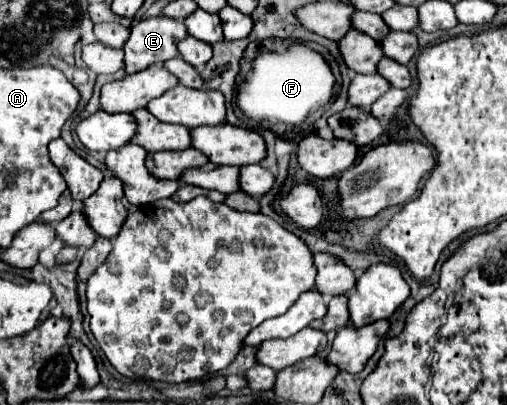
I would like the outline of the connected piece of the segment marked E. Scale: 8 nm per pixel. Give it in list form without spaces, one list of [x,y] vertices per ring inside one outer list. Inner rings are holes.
[[[153,16],[135,22],[131,26],[129,40],[123,46],[127,74],[135,74],[151,64],[177,58],[177,44],[187,36],[185,24],[169,16]]]

